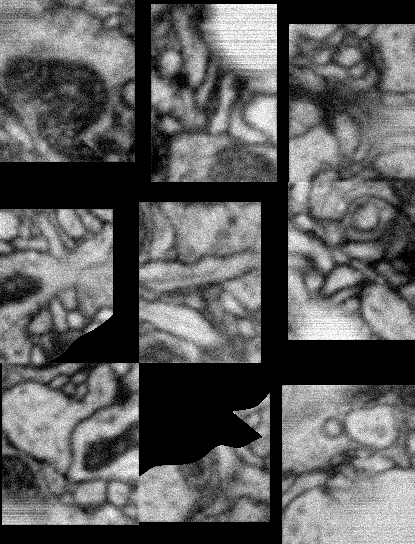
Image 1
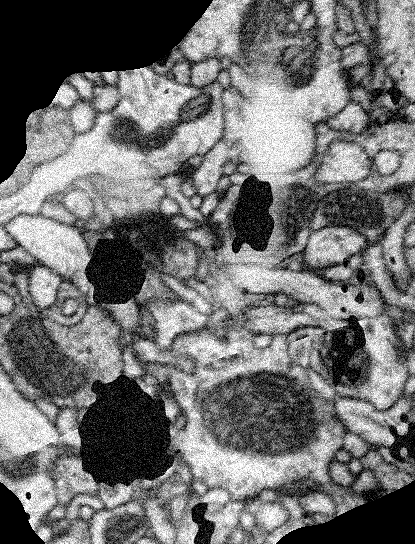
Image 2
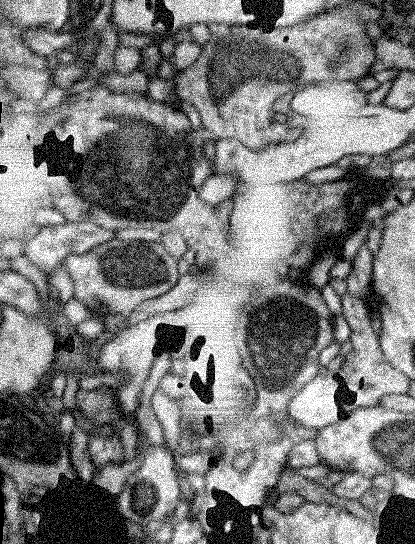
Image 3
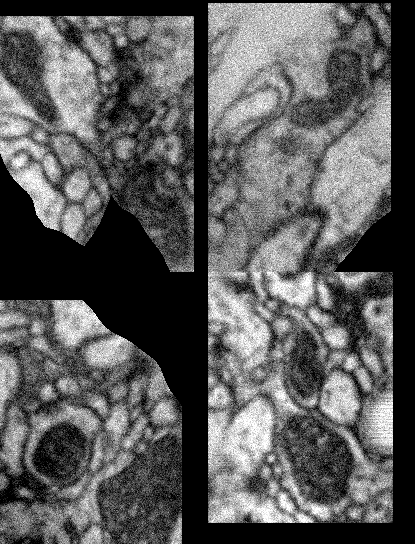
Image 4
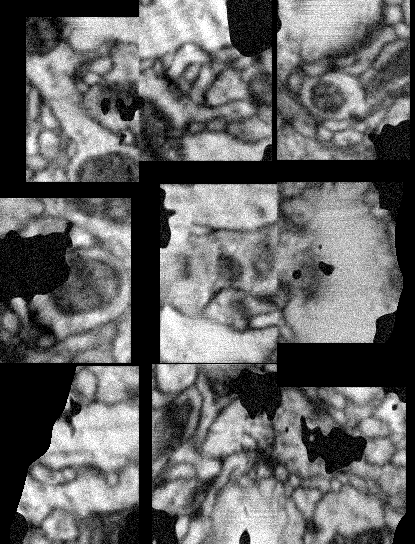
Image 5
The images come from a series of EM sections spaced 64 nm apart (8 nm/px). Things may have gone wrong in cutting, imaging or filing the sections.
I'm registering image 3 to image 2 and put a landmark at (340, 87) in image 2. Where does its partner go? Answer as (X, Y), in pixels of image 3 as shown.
(338, 461)

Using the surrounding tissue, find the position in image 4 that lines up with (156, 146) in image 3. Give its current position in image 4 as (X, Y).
(141, 534)

